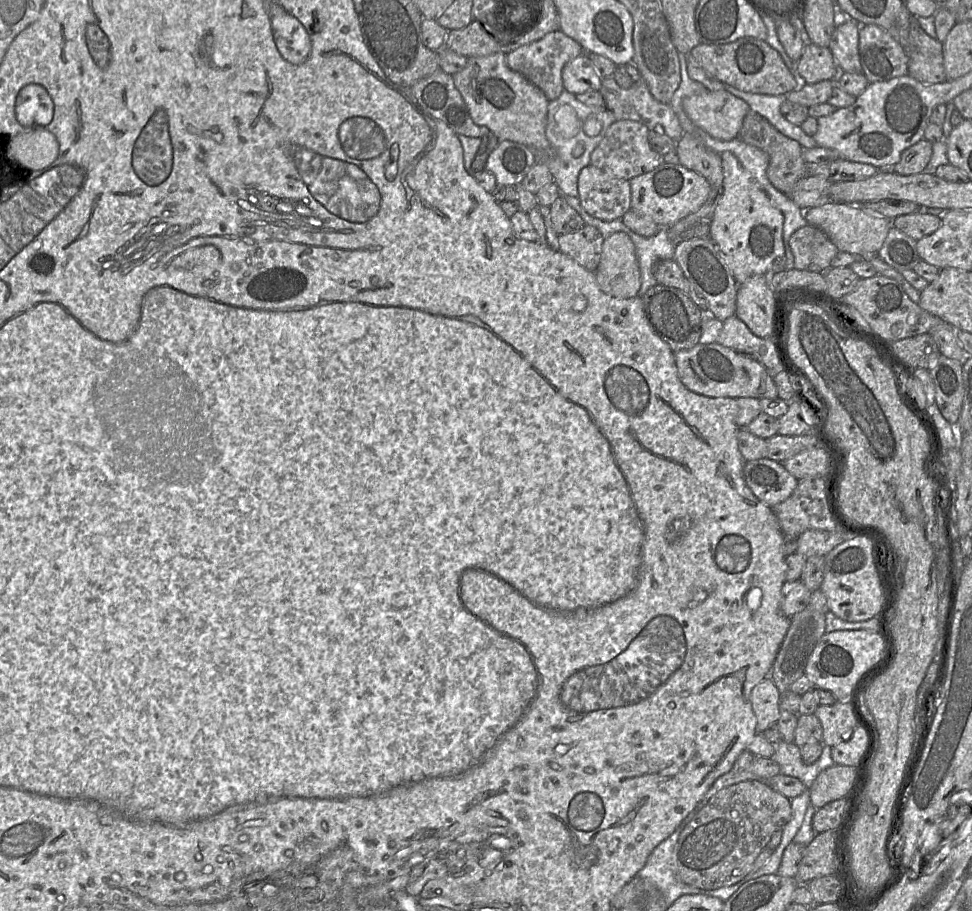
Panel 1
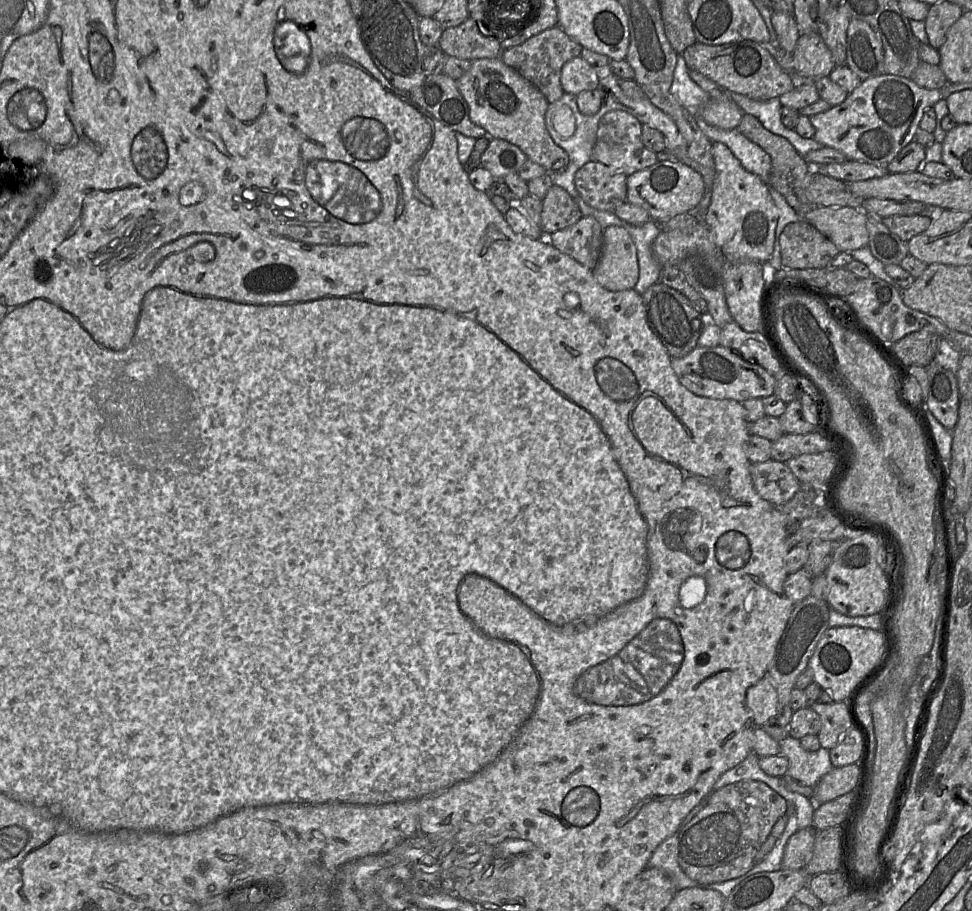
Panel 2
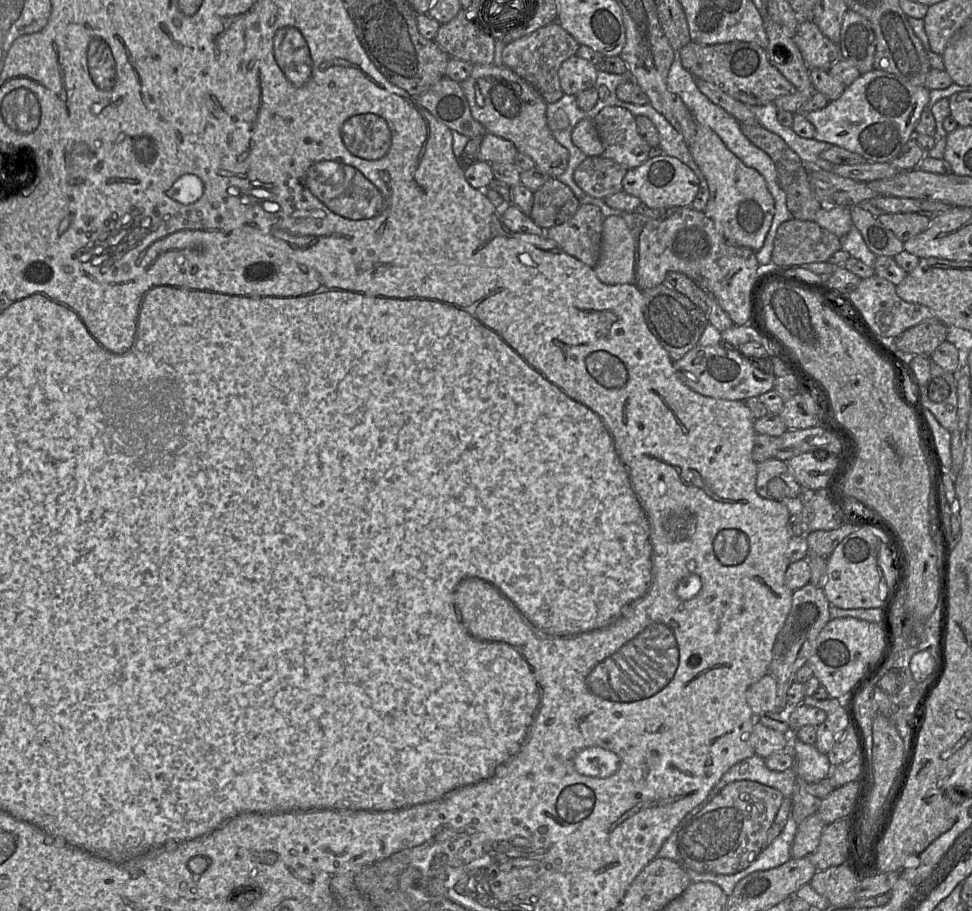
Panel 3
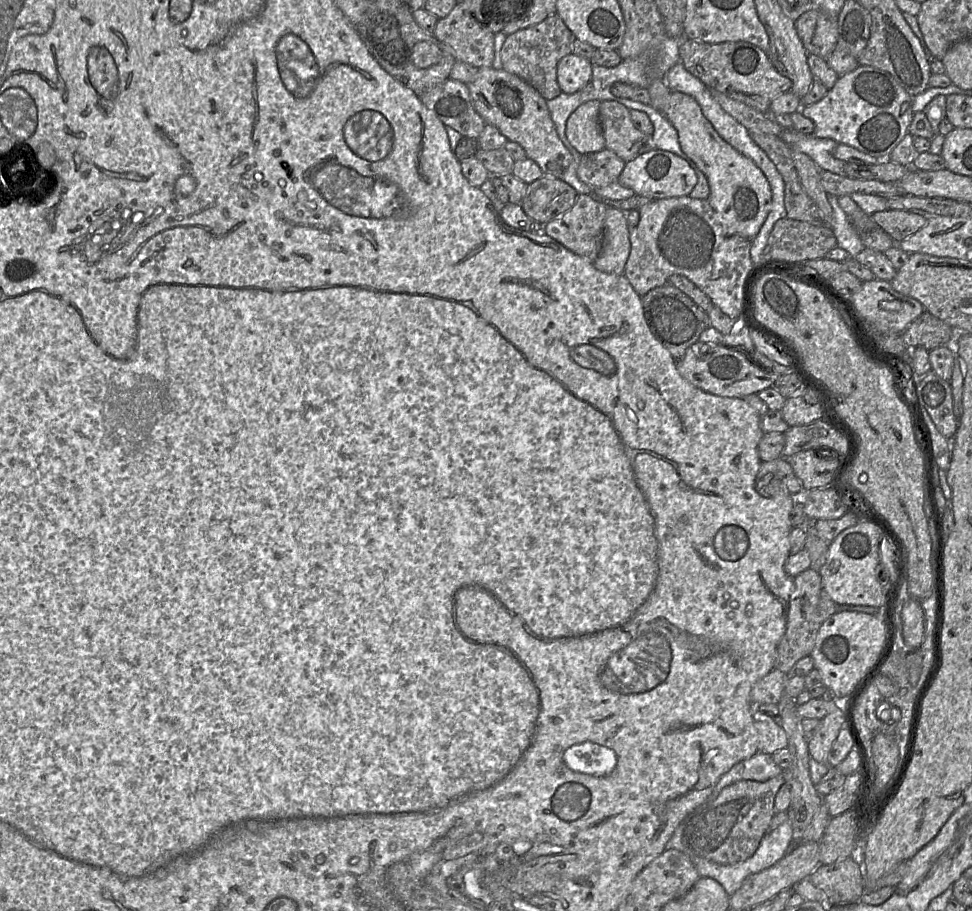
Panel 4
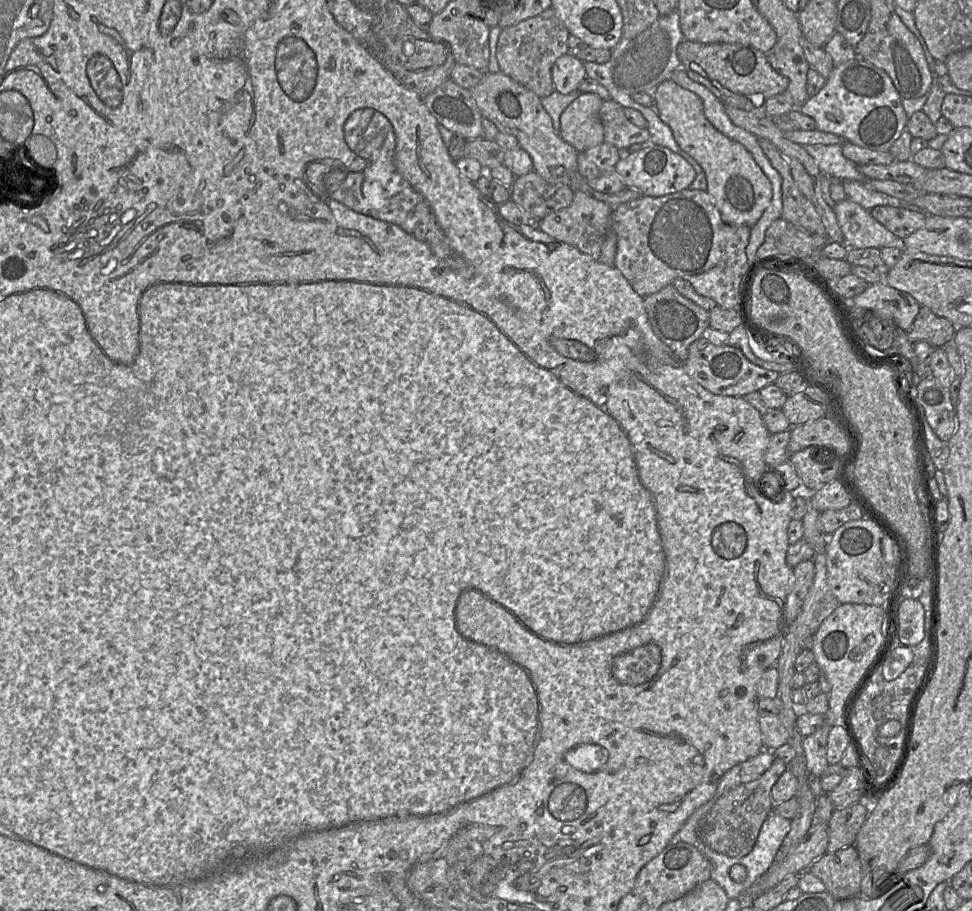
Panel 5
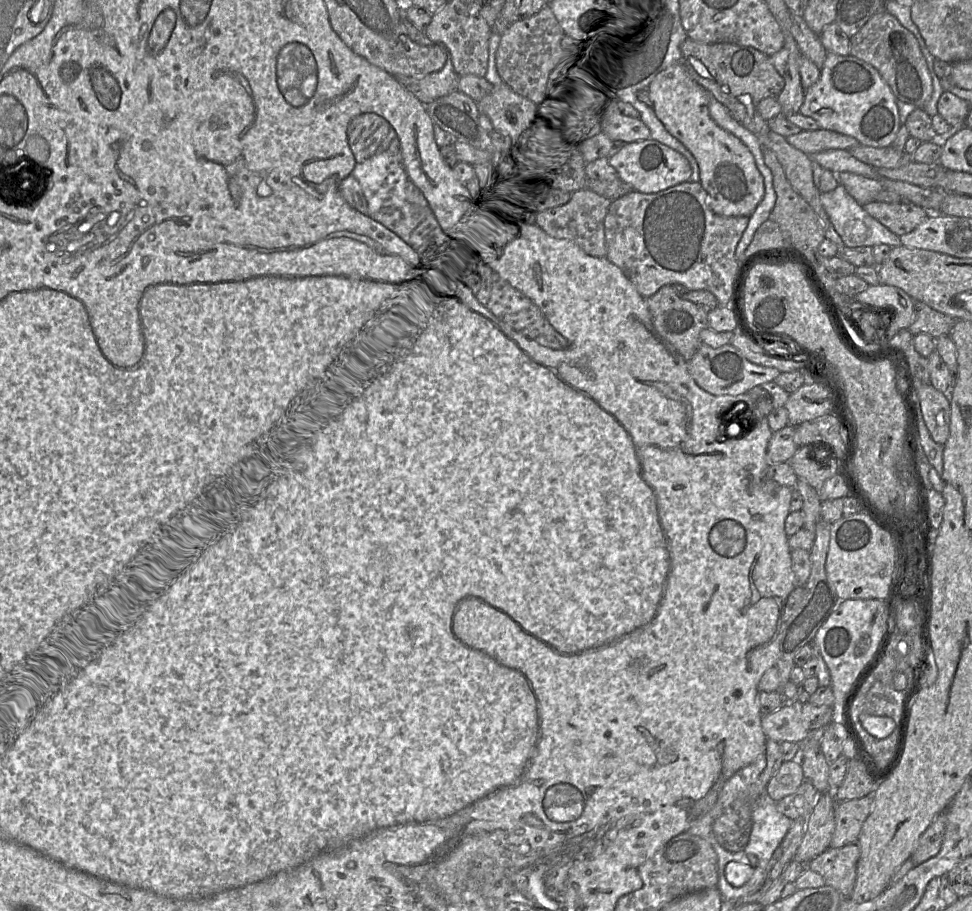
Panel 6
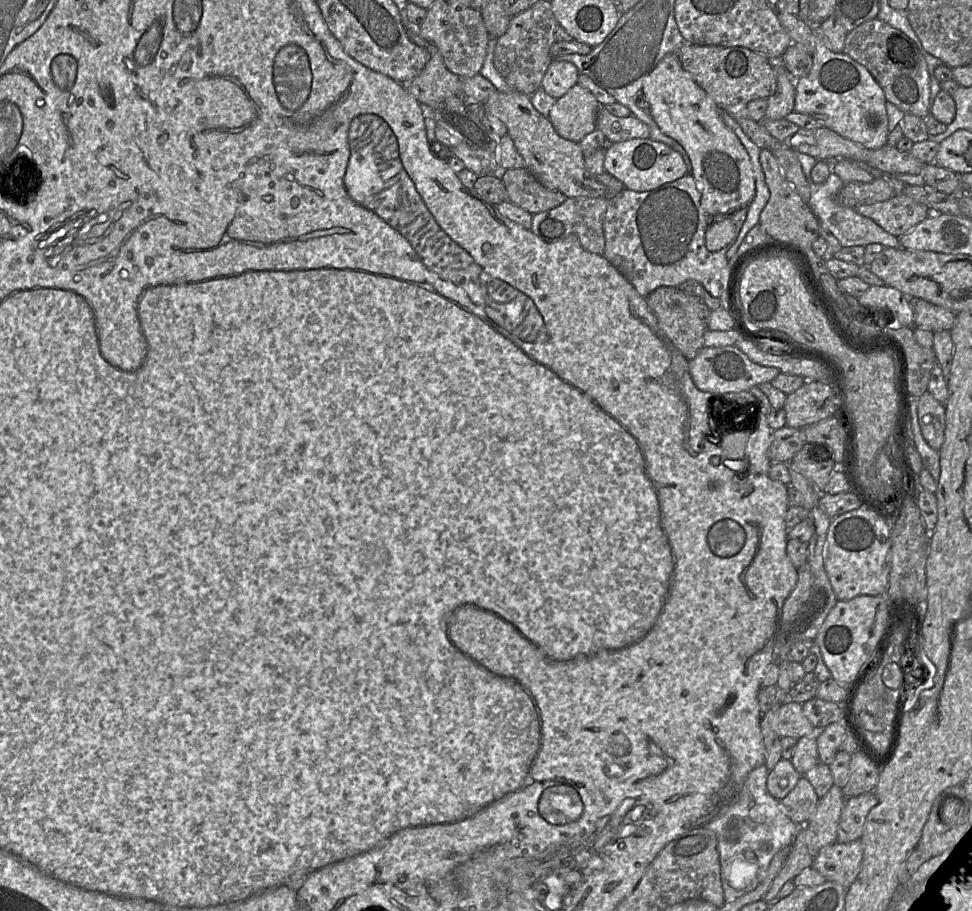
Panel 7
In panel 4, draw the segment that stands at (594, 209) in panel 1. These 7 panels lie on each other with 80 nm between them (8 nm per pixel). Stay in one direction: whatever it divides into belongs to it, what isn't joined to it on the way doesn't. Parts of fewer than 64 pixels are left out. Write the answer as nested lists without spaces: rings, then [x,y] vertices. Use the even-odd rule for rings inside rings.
[[[604,148],[582,155],[577,176],[583,183],[597,189],[618,181],[625,164],[613,151]]]

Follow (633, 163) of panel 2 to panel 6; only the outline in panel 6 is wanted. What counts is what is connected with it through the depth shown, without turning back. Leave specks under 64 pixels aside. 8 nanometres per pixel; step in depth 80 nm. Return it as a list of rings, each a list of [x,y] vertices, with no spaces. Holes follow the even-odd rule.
[[[601,104],[601,131],[616,147],[650,139],[650,130],[640,119],[619,114],[617,104]]]

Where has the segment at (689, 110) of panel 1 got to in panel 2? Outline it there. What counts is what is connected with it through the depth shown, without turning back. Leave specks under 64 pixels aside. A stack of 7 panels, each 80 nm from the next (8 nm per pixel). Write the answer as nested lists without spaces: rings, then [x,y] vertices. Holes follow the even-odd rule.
[[[711,99],[699,111],[709,125],[723,129],[736,129],[745,113],[732,99]]]

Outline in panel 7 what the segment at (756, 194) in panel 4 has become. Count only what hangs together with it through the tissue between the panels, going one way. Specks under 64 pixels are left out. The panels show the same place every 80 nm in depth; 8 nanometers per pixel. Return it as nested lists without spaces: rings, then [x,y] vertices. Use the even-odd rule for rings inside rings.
[[[678,53],[667,54],[645,79],[641,90],[650,104],[650,114],[667,136],[675,139],[685,149],[692,174],[701,192],[701,207],[710,215],[727,214],[748,208],[755,197],[755,176],[749,154],[736,134],[726,126],[721,116],[721,107],[683,69]]]

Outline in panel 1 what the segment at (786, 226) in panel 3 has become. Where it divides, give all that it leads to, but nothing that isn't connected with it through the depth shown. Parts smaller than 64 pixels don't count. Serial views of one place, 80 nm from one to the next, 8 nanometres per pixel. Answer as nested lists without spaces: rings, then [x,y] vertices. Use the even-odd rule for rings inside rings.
[[[809,224],[791,235],[789,246],[794,256],[794,269],[820,273],[825,273],[831,267],[832,260],[840,252],[823,231]]]

